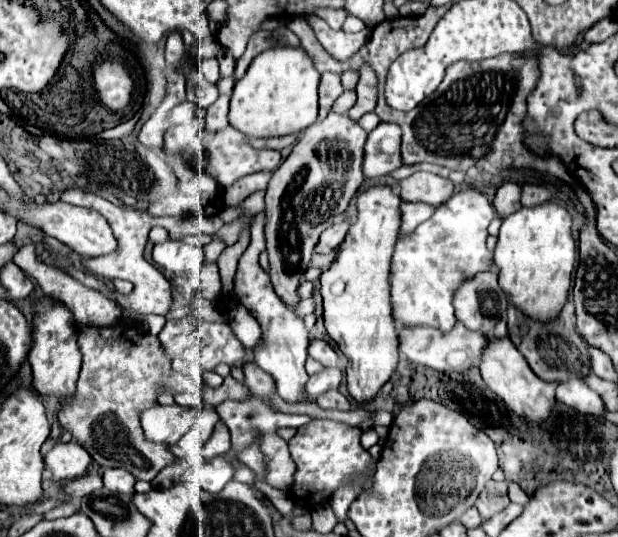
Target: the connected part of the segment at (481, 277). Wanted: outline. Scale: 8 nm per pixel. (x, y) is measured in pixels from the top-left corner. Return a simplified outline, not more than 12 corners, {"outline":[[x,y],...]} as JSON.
{"outline":[[490,269],[454,291],[456,319],[490,333],[508,299]]}

